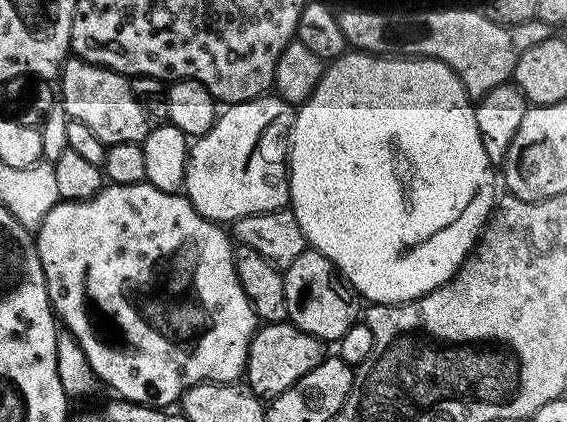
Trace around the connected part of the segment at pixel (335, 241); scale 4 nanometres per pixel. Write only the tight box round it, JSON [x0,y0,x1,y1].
[288,50,498,304]

